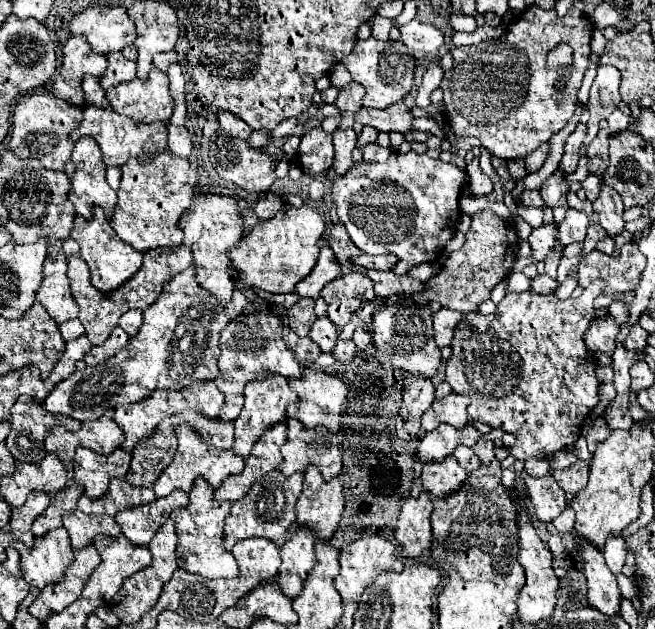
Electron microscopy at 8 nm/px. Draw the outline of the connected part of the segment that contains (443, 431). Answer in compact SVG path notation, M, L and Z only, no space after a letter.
M440 425L438 429L426 433L418 445L416 459L422 463L440 463L454 453L458 445L472 447L480 439L480 433L468 425L464 429L454 429L452 425Z

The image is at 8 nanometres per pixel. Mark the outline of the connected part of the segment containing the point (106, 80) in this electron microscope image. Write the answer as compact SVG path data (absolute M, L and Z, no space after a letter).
M108 53L106 57L108 57L108 71L100 79L100 85L104 89L116 87L124 81L132 81L136 77L136 63L124 59L122 53Z

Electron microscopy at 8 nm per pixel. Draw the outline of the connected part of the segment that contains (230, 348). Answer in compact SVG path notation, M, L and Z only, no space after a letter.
M250 313L242 315L230 325L222 329L220 337L220 357L218 357L218 369L220 375L214 381L216 387L224 393L224 409L218 415L222 421L234 421L240 415L242 403L244 403L244 387L248 381L262 381L268 375L282 375L286 379L298 379L300 377L300 363L296 359L296 353L290 351L282 339L284 327L280 319L272 313Z

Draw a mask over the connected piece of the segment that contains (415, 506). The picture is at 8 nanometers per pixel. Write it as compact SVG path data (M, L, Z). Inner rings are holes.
M420 493L416 499L410 497L402 505L394 537L400 545L400 557L416 559L426 549L430 549L432 527L430 527L432 499L428 493Z

